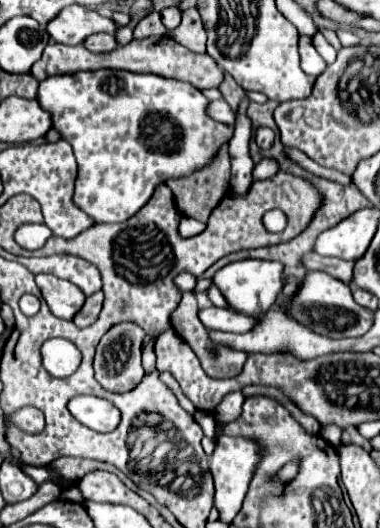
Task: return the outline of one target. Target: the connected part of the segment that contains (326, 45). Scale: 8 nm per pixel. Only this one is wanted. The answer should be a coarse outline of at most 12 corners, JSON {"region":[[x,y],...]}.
{"region":[[317,31],[313,35],[313,47],[327,61],[335,61],[337,51]]}

